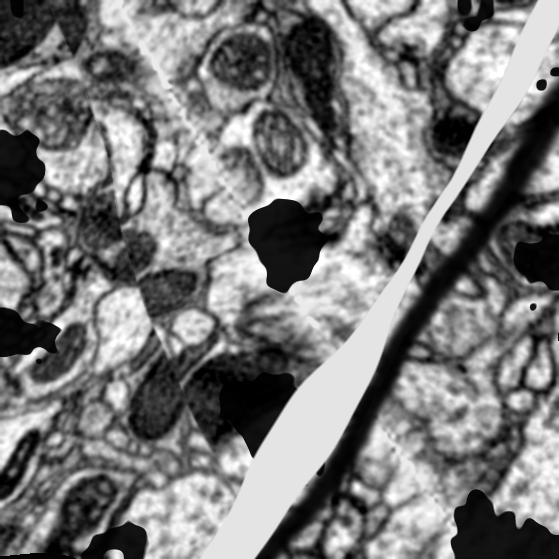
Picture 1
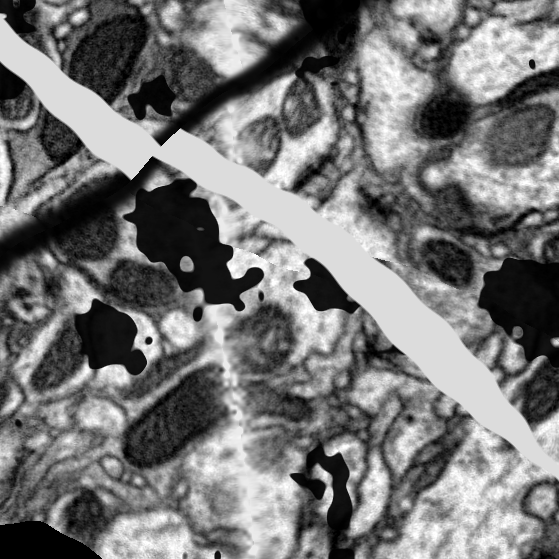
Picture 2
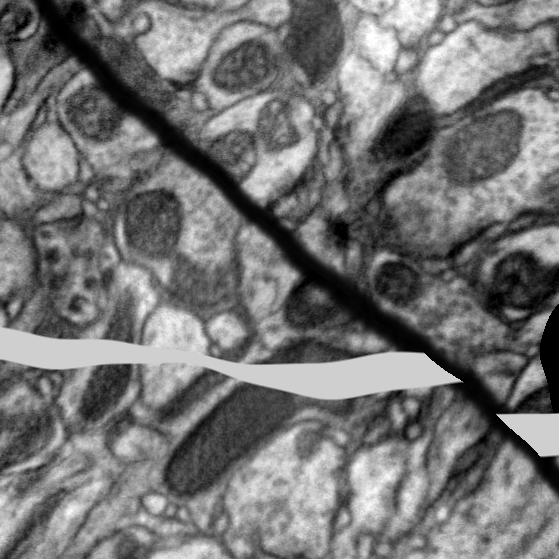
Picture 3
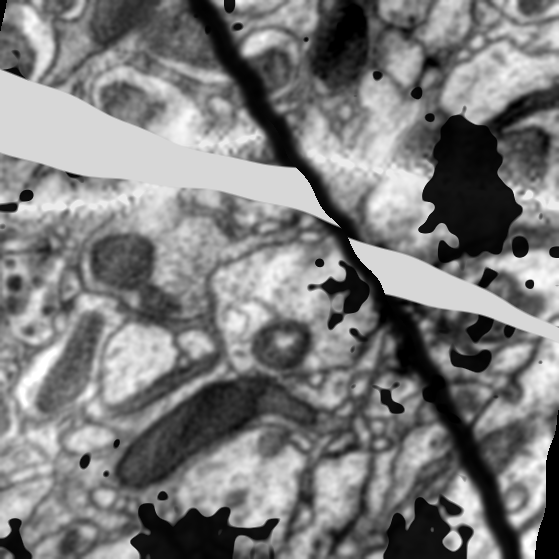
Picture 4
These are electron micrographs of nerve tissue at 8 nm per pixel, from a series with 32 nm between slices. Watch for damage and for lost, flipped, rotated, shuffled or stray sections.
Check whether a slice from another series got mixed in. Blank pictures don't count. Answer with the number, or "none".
none

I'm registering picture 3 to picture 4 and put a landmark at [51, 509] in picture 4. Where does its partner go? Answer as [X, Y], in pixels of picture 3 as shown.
[103, 513]

